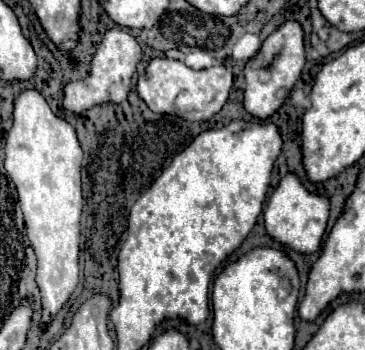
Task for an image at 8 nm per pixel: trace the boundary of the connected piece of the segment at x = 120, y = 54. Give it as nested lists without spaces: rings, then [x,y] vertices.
[[[114,28],[114,30],[108,30],[102,38],[102,44],[98,48],[98,52],[94,54],[92,58],[92,72],[86,80],[80,80],[80,82],[72,82],[72,84],[66,84],[64,86],[64,98],[62,98],[62,108],[68,110],[68,112],[74,112],[74,114],[80,114],[96,104],[106,104],[106,102],[124,102],[126,96],[128,96],[128,90],[130,90],[130,78],[136,70],[136,64],[138,64],[138,58],[142,56],[142,50],[136,42],[134,36],[130,36],[128,32],[120,30],[120,28]]]

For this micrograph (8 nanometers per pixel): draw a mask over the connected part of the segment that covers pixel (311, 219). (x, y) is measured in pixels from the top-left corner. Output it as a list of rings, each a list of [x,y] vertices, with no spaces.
[[[288,172],[280,180],[278,188],[274,190],[274,194],[270,196],[270,200],[264,208],[268,234],[274,236],[276,240],[280,240],[282,244],[290,246],[296,252],[316,252],[318,250],[324,230],[326,230],[328,214],[330,214],[330,200],[322,194],[308,192],[304,188],[304,184],[298,180],[298,176],[294,176],[292,172]]]

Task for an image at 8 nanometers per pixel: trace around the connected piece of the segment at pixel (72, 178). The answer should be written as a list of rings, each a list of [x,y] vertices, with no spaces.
[[[22,90],[14,104],[14,126],[6,140],[6,170],[16,184],[28,238],[38,258],[36,282],[42,292],[42,320],[46,324],[66,304],[78,284],[82,214],[80,164],[82,148],[76,130],[64,118],[52,114],[42,94],[36,90]]]

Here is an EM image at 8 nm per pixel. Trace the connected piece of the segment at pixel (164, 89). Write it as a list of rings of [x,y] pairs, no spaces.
[[[154,58],[138,78],[138,94],[156,114],[174,114],[184,120],[204,122],[222,110],[232,88],[232,72],[218,64],[204,70],[192,70],[180,60]]]

